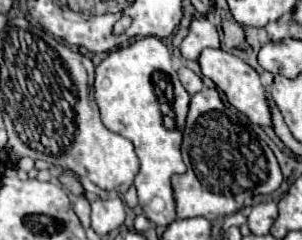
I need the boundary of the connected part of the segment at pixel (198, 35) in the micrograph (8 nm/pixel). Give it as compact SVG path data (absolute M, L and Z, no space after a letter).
M198 18L190 24L190 34L180 44L180 54L188 60L198 60L204 48L220 48L220 38L208 20Z

